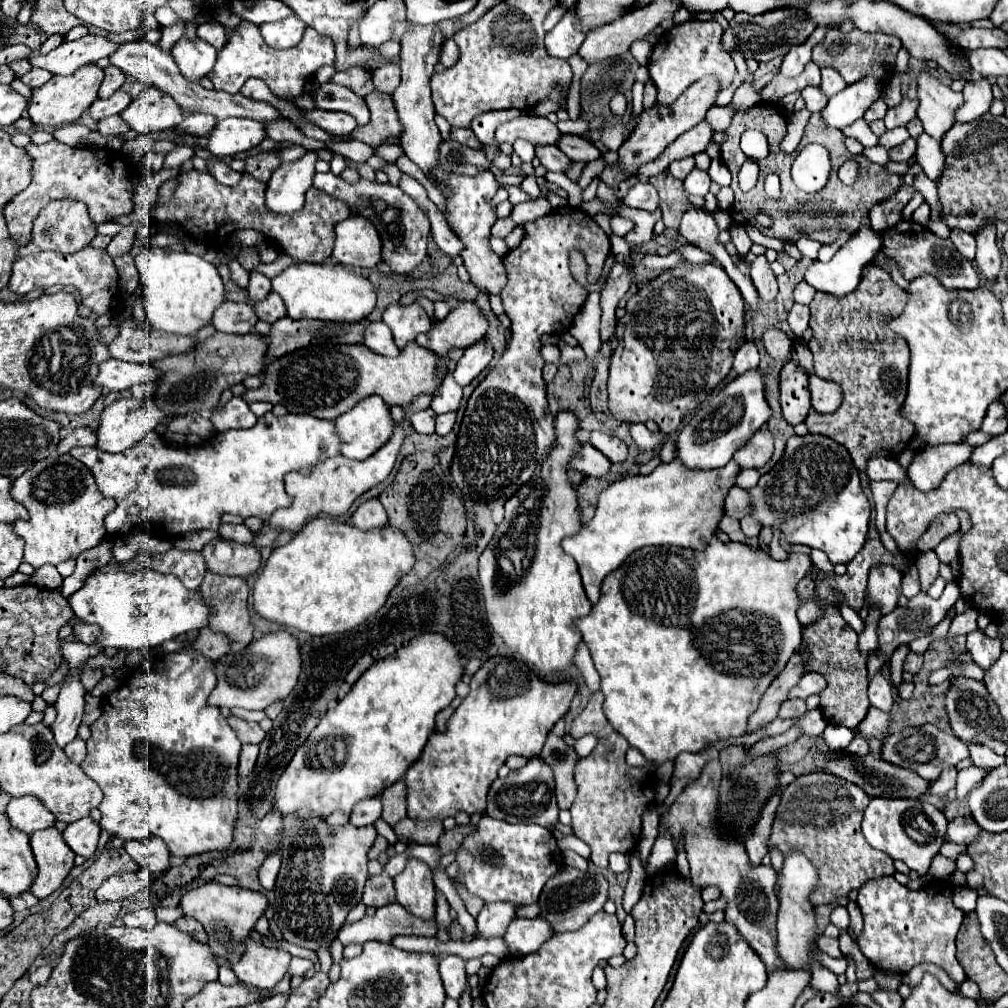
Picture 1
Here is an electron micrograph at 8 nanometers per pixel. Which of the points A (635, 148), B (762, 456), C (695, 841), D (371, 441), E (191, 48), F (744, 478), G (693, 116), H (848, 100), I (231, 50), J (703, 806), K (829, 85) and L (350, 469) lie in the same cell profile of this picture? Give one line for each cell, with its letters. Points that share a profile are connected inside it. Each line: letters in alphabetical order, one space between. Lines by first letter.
A G
B
C J
D
E
F
H
I
K
L

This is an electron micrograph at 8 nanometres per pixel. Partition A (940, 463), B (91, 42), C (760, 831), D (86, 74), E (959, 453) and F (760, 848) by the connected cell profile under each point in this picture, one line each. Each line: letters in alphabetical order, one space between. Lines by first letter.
A E
B
C F
D

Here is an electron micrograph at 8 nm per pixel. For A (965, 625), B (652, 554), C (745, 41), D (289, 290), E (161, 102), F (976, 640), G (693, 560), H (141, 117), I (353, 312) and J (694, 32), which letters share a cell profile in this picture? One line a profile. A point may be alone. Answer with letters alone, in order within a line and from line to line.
A
B G
C
D I
E H
F
J

